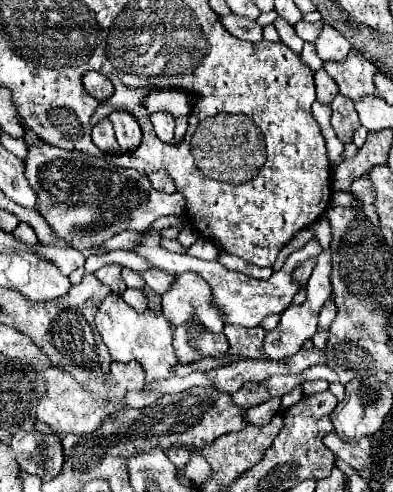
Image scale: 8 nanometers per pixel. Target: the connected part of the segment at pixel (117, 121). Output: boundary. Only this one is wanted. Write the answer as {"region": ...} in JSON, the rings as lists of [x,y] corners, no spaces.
{"region":[[[114,112],[110,116],[114,130],[116,130],[116,139],[123,153],[134,152],[141,144],[142,131],[136,118],[128,112]]]}

